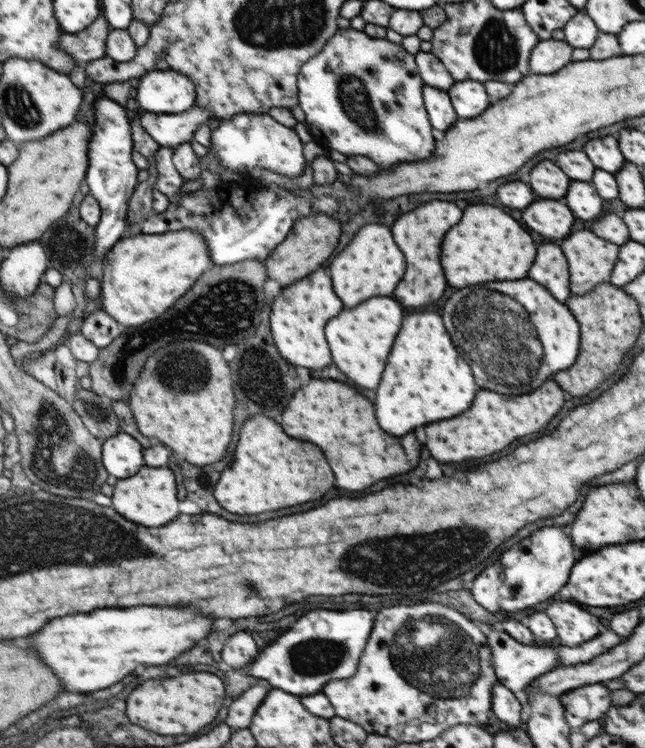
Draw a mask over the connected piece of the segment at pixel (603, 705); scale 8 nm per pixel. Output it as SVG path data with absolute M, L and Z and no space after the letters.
M603 683L587 684L559 695L566 722L578 730L587 722L603 717L612 706L611 691Z

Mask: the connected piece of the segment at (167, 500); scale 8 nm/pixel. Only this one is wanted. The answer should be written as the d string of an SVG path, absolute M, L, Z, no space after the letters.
M142 468L142 476L118 480L112 496L112 508L118 508L126 520L142 526L164 526L178 516L176 476L170 468Z

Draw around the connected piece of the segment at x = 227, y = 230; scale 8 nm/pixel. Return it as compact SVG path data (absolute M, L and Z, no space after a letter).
M160 147L158 152L155 155L155 167L158 173L157 181L154 184L154 190L161 191L162 194L165 194L168 197L169 205L164 212L158 213L154 212L150 214L145 221L143 221L137 231L142 232L144 234L162 234L166 231L176 231L176 230L184 230L185 228L189 228L190 230L197 230L206 241L207 248L209 248L209 257L211 258L211 262L216 266L225 266L226 264L234 264L238 262L242 262L243 260L265 260L265 258L280 244L285 238L288 232L292 230L294 226L295 220L301 218L301 216L309 216L311 212L311 191L310 189L298 189L296 192L289 191L284 187L280 187L279 185L270 184L269 186L263 182L258 182L258 184L250 184L250 185L241 185L238 187L230 187L227 184L221 184L216 187L212 187L211 189L198 189L197 191L189 192L182 195L182 185L184 183L183 176L177 171L177 167L173 164L173 154L174 148L172 147Z

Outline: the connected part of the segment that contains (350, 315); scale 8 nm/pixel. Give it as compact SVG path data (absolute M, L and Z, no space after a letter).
M374 298L358 304L358 308L342 310L334 320L326 324L326 340L332 350L334 364L350 376L356 384L376 390L392 350L392 344L400 332L404 320L402 306L392 298Z

